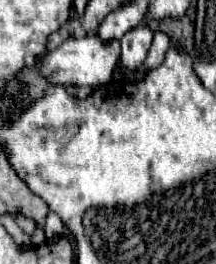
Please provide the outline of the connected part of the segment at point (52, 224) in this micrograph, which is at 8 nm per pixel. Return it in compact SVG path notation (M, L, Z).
M49 213L47 219L45 219L45 235L47 235L47 241L55 241L63 235L63 221L59 219L57 213Z

